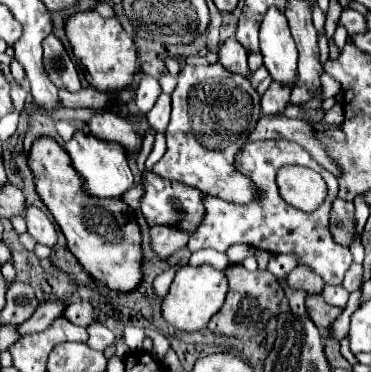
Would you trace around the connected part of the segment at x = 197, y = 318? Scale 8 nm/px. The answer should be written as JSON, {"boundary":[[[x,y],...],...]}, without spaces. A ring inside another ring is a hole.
{"boundary":[[[208,265],[202,267],[182,267],[176,271],[176,277],[170,285],[166,299],[162,301],[162,317],[168,325],[182,333],[194,333],[208,325],[212,315],[224,305],[224,297],[228,291],[228,283],[222,271],[216,271]]]}

